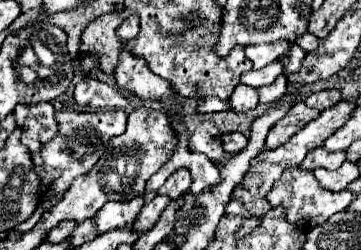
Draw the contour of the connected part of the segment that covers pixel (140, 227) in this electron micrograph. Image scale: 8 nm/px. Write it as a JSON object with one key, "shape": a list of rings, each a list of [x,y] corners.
{"shape":[[[158,194],[152,202],[148,202],[148,204],[142,208],[142,212],[138,214],[138,218],[136,218],[136,222],[134,222],[134,230],[136,230],[138,234],[148,232],[148,230],[156,224],[156,220],[160,218],[162,210],[164,210],[168,204],[170,204],[170,198]]]}

